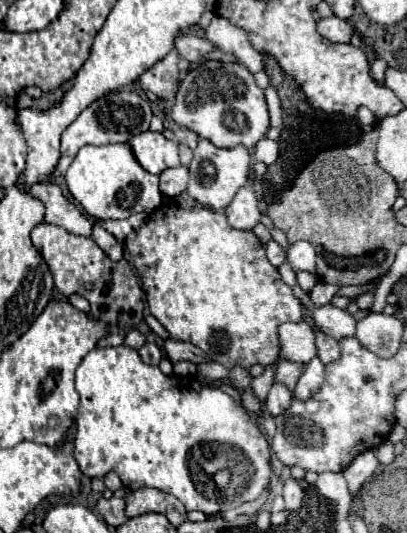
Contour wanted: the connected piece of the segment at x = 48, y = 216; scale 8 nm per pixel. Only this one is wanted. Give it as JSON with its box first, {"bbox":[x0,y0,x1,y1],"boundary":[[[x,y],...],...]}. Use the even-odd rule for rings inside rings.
{"bbox":[28,183,92,237],"boundary":[[[34,183],[28,185],[28,191],[32,197],[44,203],[44,223],[52,223],[58,227],[64,227],[70,233],[90,237],[92,233],[92,221],[84,217],[84,213],[64,197],[60,187],[56,183]]]}

